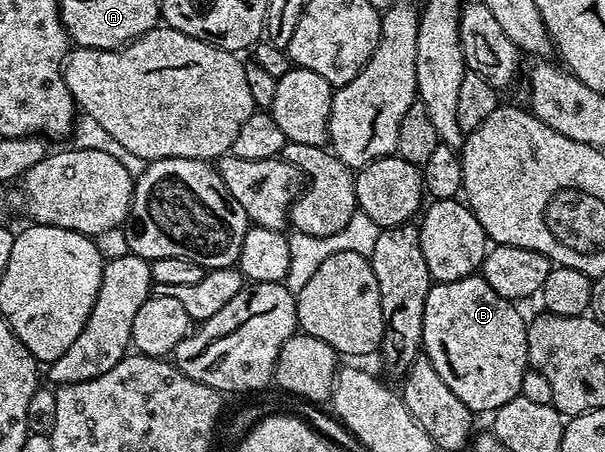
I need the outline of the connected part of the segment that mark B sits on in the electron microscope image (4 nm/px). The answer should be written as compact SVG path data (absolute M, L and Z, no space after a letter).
M473 276L438 282L428 289L426 312L422 320L423 353L434 364L434 372L446 380L450 392L466 404L473 412L488 410L494 412L510 400L514 400L522 388L522 376L529 369L528 364L528 328L526 318L515 310L507 298L498 296L482 276Z

